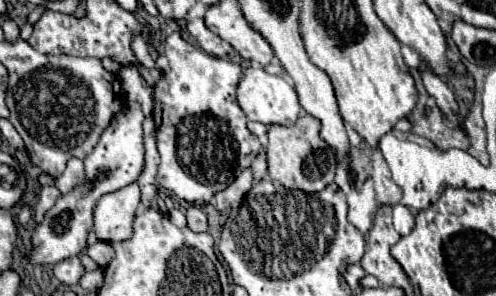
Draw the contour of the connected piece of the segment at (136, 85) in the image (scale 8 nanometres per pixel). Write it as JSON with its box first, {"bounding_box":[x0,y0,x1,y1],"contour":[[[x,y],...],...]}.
{"bounding_box":[119,64,153,118],"contour":[[[133,64],[121,66],[119,78],[121,78],[123,92],[127,94],[127,98],[139,100],[139,104],[143,106],[143,114],[149,118],[153,114],[153,88],[143,82],[137,66]]]}

